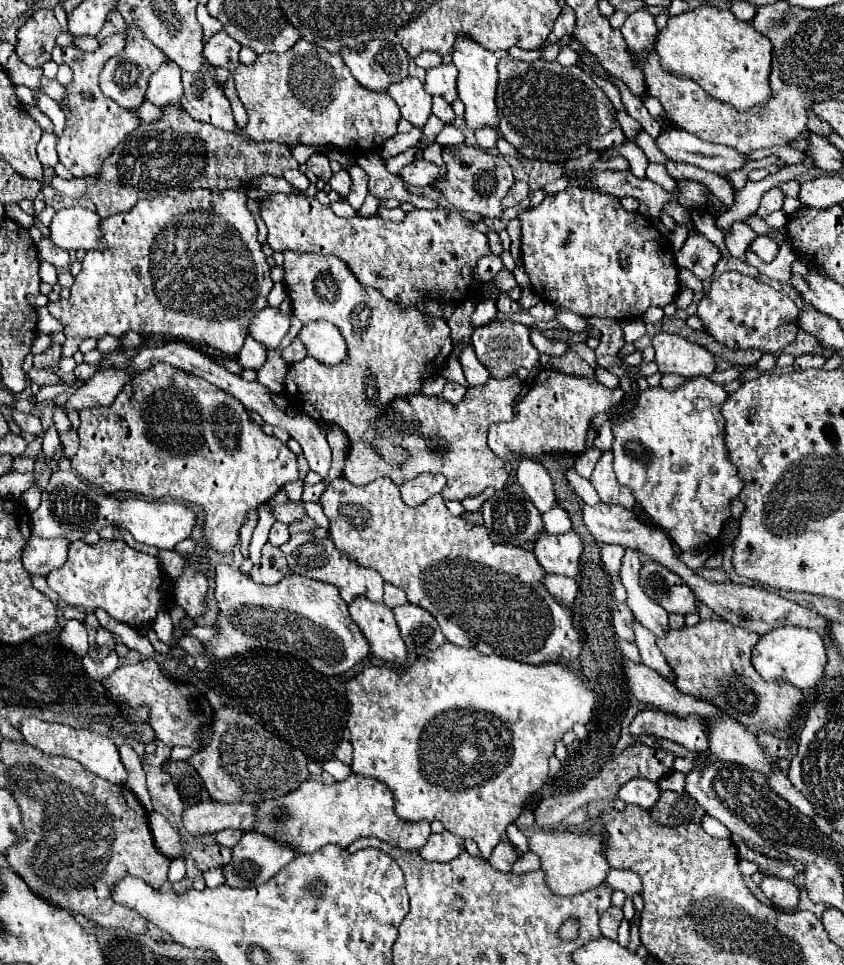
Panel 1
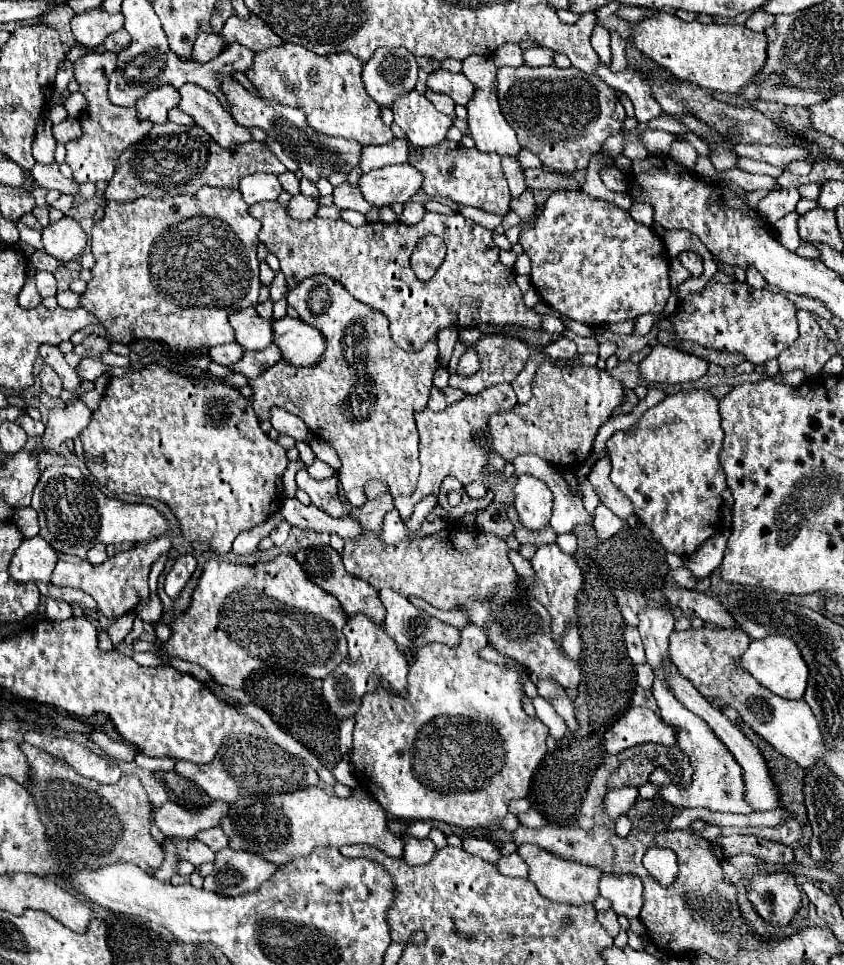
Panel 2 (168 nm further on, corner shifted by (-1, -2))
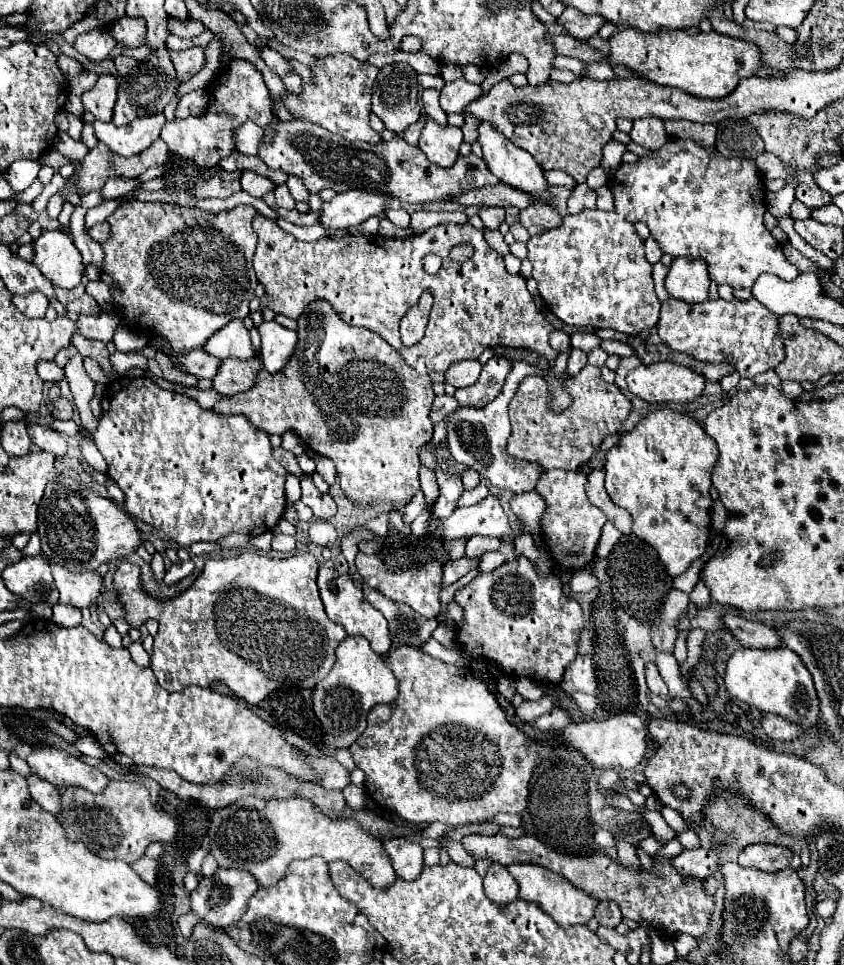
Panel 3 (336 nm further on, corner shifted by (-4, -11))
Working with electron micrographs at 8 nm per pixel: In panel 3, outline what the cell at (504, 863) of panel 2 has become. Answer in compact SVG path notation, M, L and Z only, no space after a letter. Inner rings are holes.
M492 864L484 878L484 894L498 906L506 906L518 900L518 884L508 874L506 866Z

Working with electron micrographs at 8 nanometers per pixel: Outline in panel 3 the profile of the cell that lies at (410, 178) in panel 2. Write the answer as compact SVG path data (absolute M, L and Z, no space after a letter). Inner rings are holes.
M348 190L336 194L330 202L324 202L320 208L318 224L334 230L348 230L350 226L362 224L364 220L378 216L384 208L384 202L390 196L366 192L366 190Z

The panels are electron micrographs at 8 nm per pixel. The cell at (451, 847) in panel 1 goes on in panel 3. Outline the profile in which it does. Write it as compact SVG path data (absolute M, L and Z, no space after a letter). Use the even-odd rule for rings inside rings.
M390 838L384 840L382 844L398 878L406 878L406 880L418 878L418 874L424 868L422 864L424 850L420 848L420 844L414 844L404 838Z

